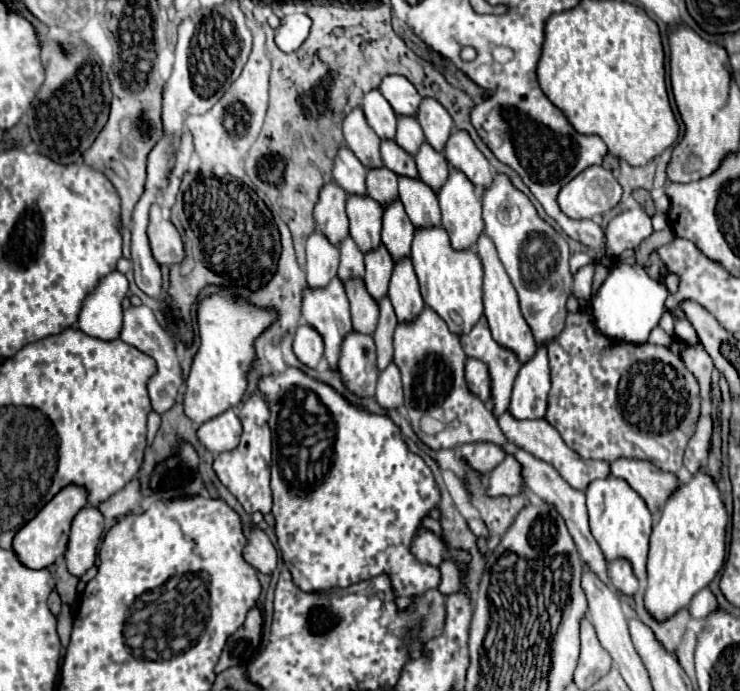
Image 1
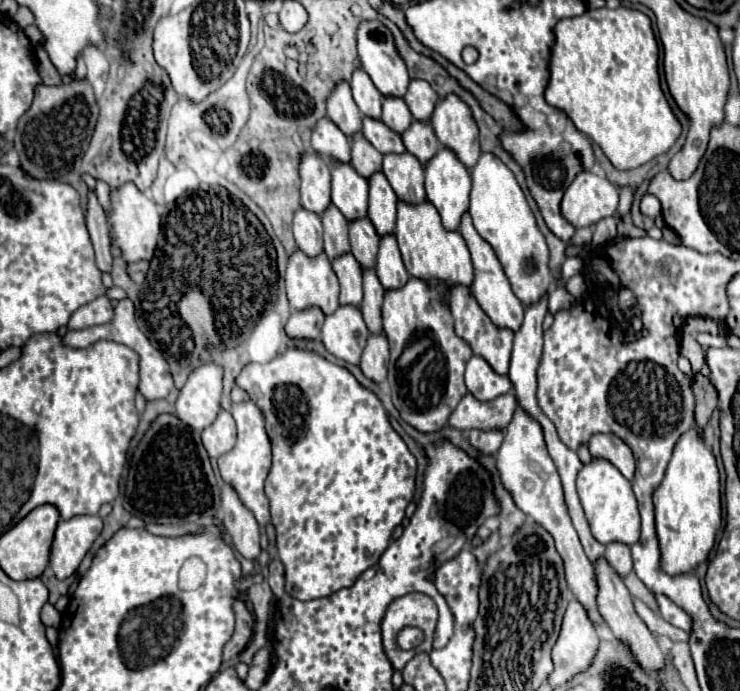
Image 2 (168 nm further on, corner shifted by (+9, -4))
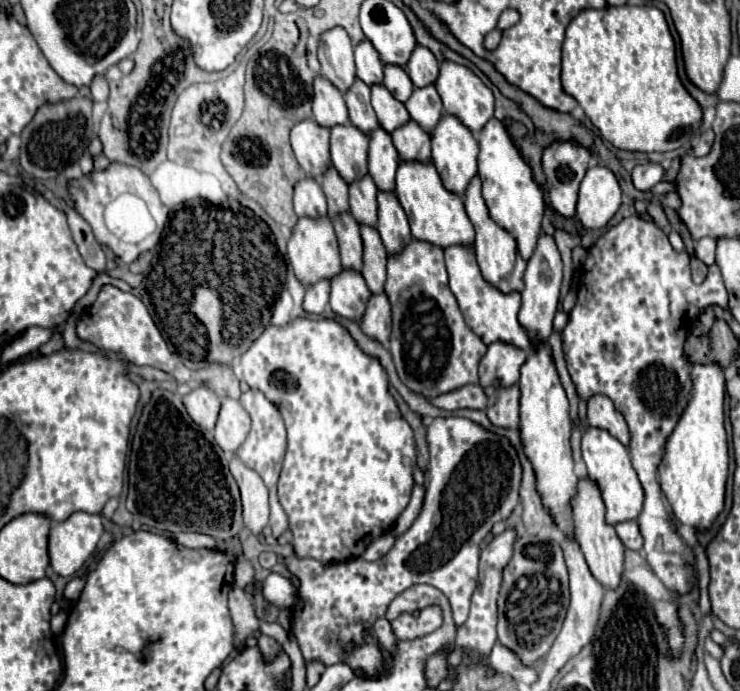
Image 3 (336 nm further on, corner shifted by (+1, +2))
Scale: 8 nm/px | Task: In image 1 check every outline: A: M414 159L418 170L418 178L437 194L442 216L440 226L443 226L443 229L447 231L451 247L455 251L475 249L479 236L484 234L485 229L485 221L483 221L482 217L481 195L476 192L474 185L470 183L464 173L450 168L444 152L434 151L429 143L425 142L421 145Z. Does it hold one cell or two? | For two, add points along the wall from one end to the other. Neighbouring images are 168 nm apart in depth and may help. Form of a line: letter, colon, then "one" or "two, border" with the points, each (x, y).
A: two, border (450, 168), (446, 180), (435, 193)

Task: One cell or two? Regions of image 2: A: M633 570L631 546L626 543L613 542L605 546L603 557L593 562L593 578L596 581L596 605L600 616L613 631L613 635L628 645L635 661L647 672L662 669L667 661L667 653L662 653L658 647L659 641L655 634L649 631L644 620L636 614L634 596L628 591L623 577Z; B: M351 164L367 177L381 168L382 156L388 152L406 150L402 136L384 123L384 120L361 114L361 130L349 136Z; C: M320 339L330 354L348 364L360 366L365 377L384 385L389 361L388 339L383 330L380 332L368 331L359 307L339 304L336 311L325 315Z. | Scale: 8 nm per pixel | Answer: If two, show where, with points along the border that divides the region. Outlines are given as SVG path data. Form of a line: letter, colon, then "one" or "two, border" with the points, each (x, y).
A: two, border (603, 555), (612, 567), (622, 578)
B: two, border (361, 129), (367, 140), (382, 154)
C: two, border (369, 332), (364, 340), (363, 349), (360, 352), (359, 365)

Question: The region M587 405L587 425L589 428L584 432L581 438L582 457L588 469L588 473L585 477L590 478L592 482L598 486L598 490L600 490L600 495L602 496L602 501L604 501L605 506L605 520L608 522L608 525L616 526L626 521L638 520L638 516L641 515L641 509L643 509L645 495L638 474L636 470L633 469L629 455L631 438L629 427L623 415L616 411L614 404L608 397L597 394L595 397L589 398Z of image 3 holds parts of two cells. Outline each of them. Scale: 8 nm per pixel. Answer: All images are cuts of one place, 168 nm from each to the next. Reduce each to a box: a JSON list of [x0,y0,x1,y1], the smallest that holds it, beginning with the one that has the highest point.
[[587,395,630,448],[581,426,645,526]]

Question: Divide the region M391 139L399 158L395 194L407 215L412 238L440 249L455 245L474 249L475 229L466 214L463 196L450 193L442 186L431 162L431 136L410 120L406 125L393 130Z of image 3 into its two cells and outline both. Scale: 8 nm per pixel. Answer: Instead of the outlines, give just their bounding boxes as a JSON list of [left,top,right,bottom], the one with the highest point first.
[[392,121,431,164],[395,162,475,249]]

